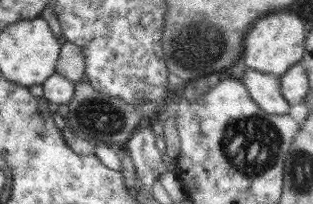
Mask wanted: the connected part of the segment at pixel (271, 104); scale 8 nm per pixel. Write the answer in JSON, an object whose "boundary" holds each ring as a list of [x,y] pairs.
{"boundary":[[[257,69],[247,70],[240,81],[245,84],[251,98],[261,110],[271,116],[289,114],[290,104],[281,93],[280,76],[259,72]]]}

